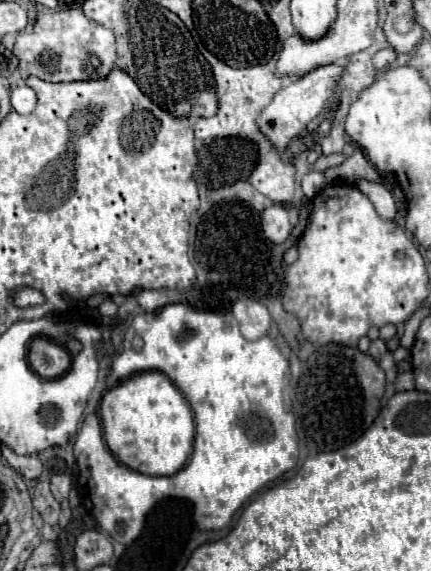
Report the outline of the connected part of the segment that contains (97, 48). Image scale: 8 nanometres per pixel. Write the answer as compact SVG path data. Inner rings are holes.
M81 9L41 11L33 25L33 31L15 39L13 55L19 59L19 73L23 79L37 75L43 81L87 81L101 79L115 67L115 37L103 25L87 19Z

